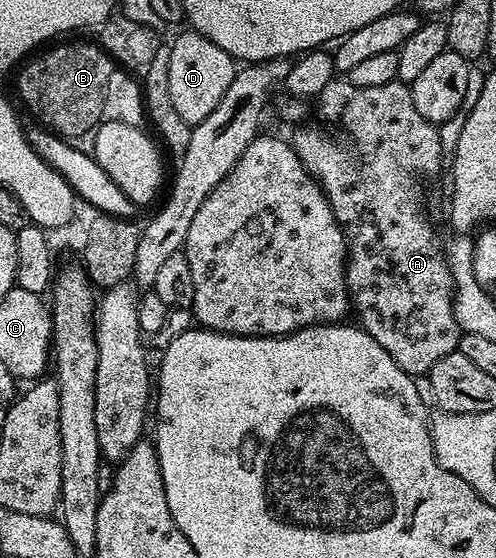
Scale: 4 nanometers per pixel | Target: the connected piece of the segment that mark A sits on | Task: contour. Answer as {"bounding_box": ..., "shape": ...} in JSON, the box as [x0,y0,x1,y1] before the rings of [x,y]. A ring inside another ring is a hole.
{"bounding_box":[293,76,461,376],"shape":[[[336,76],[331,79],[329,84],[325,84],[323,91],[317,95],[318,102],[320,116],[327,122],[336,122],[351,137],[355,151],[346,150],[341,143],[334,142],[323,130],[299,130],[296,132],[295,138],[293,137],[293,145],[297,156],[307,165],[308,170],[315,175],[319,185],[327,193],[327,199],[330,200],[335,213],[335,219],[339,221],[339,227],[343,230],[343,235],[347,237],[349,293],[354,313],[359,313],[360,320],[358,319],[358,321],[361,323],[362,329],[366,330],[369,336],[373,336],[373,340],[377,340],[377,344],[381,344],[381,348],[385,348],[385,352],[389,352],[389,356],[393,356],[393,360],[406,374],[412,376],[430,375],[433,364],[437,364],[437,360],[458,351],[461,337],[459,321],[455,315],[455,281],[447,263],[445,242],[444,239],[439,239],[434,224],[427,219],[427,210],[423,207],[423,190],[419,184],[423,174],[435,174],[443,166],[443,142],[439,139],[440,127],[436,123],[425,120],[425,116],[421,116],[421,112],[417,112],[417,104],[413,104],[410,85],[398,80],[389,84],[381,84],[377,88],[361,88],[346,77]]]}

